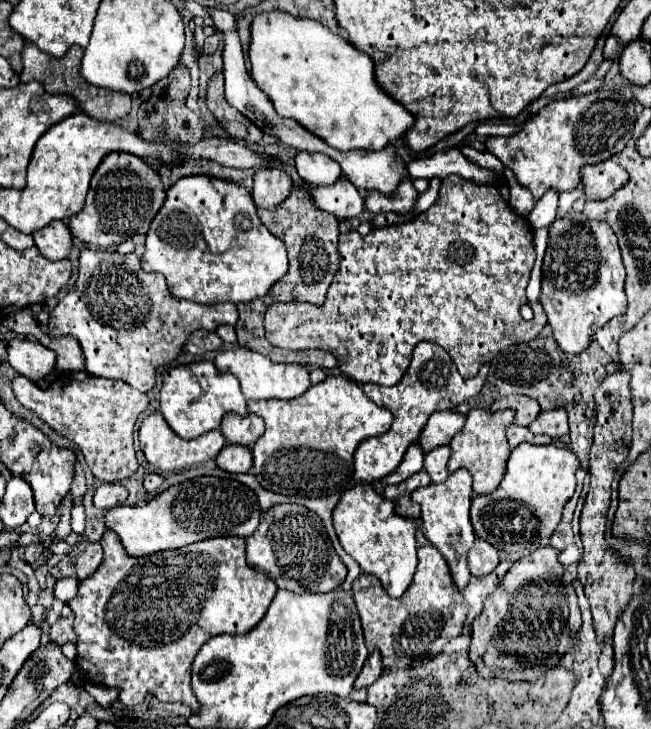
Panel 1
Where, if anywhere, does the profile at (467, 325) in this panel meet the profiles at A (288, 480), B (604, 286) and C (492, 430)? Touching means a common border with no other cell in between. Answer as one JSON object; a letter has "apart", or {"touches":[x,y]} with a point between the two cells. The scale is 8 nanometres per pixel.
{"A":{"touches":[352,379]},"B":{"touches":[544,311]},"C":"apart"}

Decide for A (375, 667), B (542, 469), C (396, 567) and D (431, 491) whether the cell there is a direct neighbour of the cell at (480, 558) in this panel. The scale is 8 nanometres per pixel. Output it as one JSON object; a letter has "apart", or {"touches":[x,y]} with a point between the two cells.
{"A":"apart","B":{"touches":[489,544]},"C":"apart","D":{"touches":[466,558]}}

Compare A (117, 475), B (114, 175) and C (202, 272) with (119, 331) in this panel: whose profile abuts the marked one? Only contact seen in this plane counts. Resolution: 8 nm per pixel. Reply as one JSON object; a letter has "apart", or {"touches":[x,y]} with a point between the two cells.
{"A":{"touches":[116,380]},"B":{"touches":[92,247]},"C":{"touches":[181,298]}}

